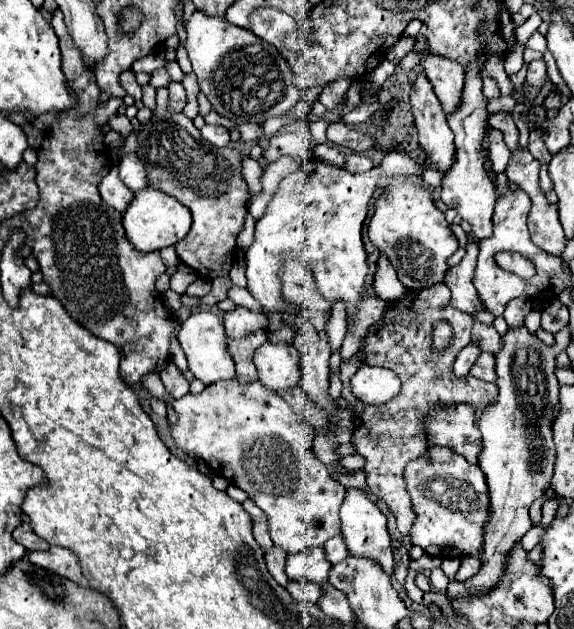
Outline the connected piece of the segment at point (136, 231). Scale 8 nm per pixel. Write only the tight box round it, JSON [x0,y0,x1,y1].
[123,188,191,252]

